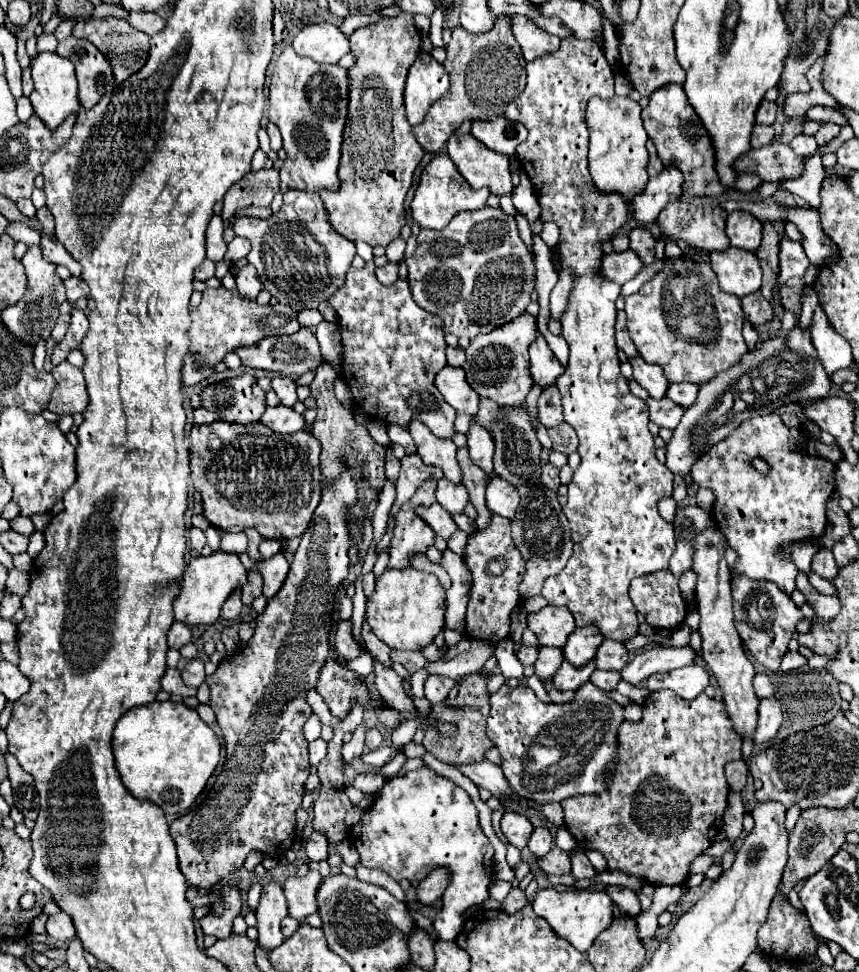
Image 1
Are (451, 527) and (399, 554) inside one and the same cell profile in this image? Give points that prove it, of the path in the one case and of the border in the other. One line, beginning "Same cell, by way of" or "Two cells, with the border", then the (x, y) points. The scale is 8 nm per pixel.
Two cells, with the border (436, 535), (432, 527), (417, 514), (416, 509), (418, 507), (430, 507), (430, 505), (437, 502)

